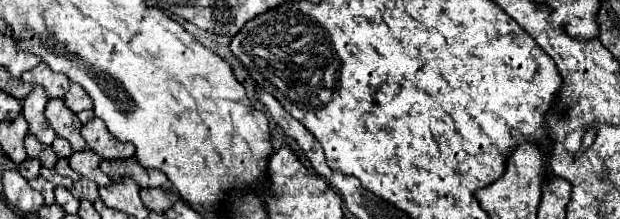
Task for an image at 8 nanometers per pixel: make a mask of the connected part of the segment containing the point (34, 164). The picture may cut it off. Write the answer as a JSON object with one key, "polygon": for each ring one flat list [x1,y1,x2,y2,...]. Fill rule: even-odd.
{"polygon":[[28,158,26,162,22,162,22,164,18,166,18,172,22,174,22,178,26,178,26,180,34,180,34,178,40,176,40,168,42,168,42,164,40,164,38,160]]}

